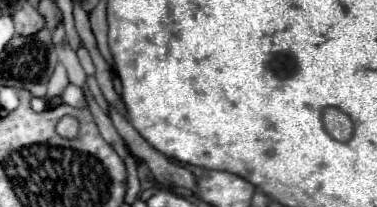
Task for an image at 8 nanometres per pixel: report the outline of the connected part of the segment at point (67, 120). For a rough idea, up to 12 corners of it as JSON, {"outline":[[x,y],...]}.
{"outline":[[63,116],[57,132],[65,138],[77,136],[77,120]]}

